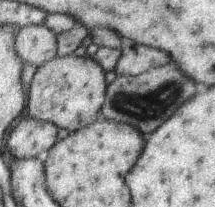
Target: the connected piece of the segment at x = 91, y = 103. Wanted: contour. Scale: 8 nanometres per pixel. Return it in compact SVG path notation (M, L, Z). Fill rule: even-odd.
M73 53L55 57L37 68L28 91L29 116L51 121L70 132L92 125L101 117L108 94L106 70L92 56Z

